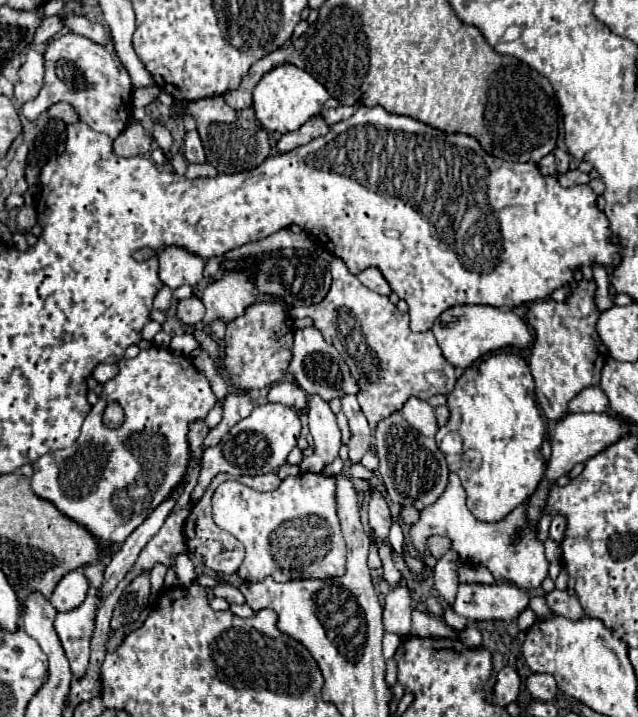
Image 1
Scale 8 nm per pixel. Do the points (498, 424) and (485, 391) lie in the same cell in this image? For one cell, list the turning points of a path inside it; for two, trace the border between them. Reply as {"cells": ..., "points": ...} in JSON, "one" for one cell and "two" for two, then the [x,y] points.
{"cells":"one","points":[[494,400]]}

